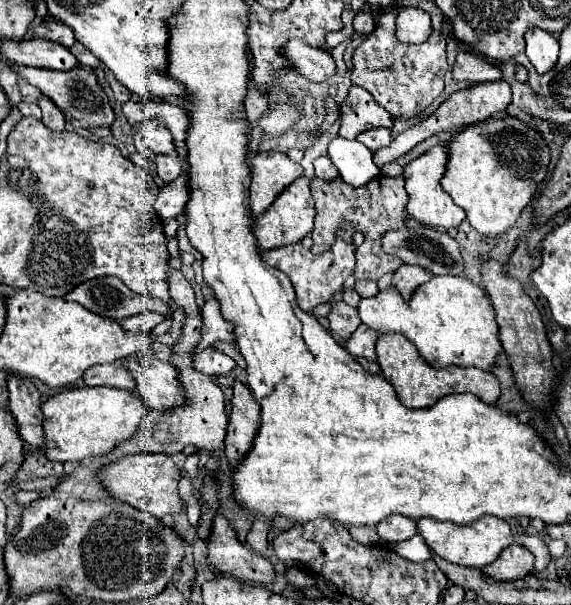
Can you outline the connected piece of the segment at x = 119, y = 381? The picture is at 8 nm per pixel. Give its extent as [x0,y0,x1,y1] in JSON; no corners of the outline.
[85,359,135,391]

